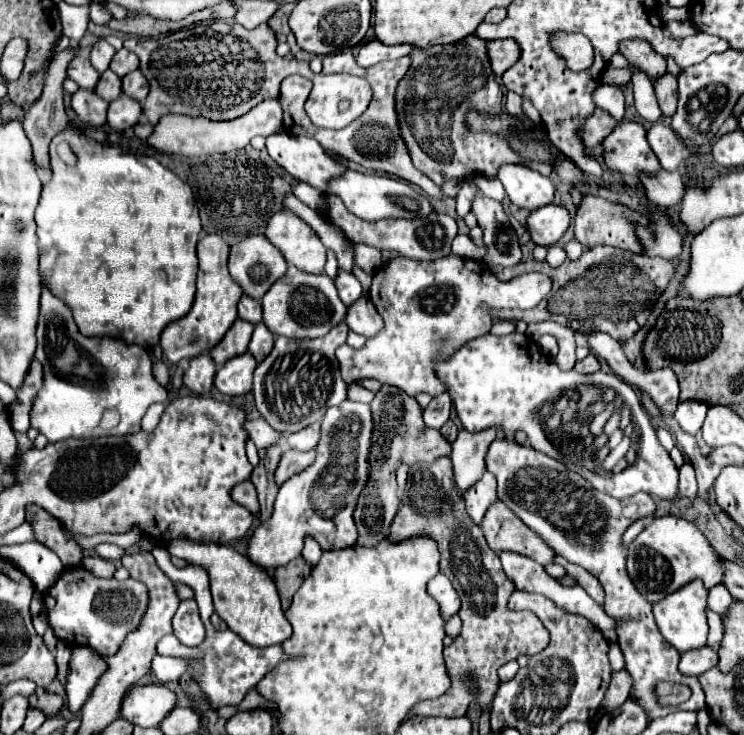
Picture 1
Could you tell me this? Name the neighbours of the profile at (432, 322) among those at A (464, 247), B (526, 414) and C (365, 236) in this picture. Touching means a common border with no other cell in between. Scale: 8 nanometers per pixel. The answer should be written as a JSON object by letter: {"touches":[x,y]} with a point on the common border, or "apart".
{"A":{"touches":[466,257]},"B":{"touches":[452,356]},"C":{"touches":[421,260]}}

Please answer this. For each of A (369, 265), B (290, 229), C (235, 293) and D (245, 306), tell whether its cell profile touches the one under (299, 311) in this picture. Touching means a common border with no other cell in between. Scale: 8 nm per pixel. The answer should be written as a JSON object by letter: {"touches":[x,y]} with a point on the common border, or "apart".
{"A":"apart","B":{"touches":[304,270]},"C":"apart","D":{"touches":[262,310]}}

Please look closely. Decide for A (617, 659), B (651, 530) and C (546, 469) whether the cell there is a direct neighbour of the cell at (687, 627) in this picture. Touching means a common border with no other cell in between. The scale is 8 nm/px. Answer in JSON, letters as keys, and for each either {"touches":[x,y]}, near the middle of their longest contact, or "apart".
{"A":"apart","B":{"touches":[683,586]},"C":{"touches":[661,633]}}

